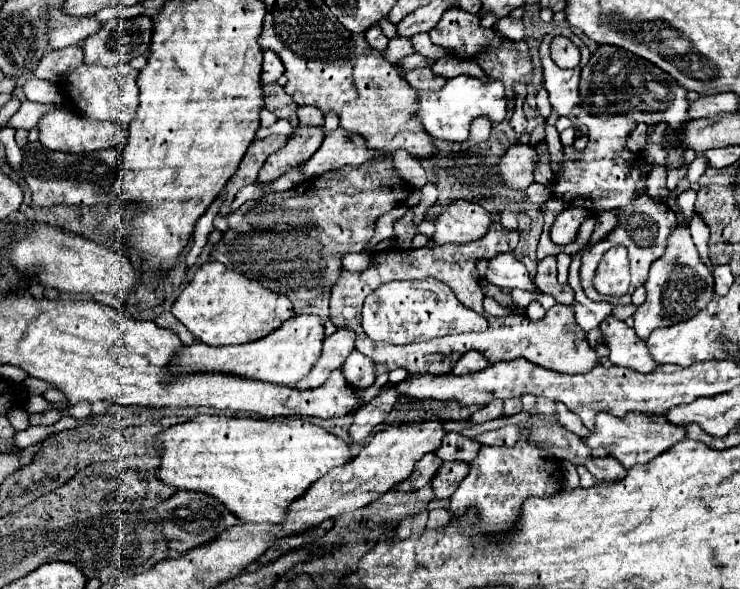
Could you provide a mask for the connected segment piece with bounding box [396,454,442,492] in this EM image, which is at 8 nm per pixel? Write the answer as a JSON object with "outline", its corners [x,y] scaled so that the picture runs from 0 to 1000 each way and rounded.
{"outline":[[[576,771],[559,795],[557,808],[546,818],[541,818],[535,829],[543,832],[543,835],[559,835],[559,832],[568,832],[573,829],[592,801],[592,795],[597,791],[597,781],[589,774],[589,771]]]}

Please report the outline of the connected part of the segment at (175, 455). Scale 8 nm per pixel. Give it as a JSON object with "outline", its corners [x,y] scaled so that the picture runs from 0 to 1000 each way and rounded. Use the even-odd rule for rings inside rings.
{"outline":[[[265,706],[251,720],[222,730],[214,747],[219,761],[214,812],[222,822],[297,846],[327,886],[384,886],[392,852],[405,846],[443,798],[478,778],[468,747],[405,710],[370,716]]]}

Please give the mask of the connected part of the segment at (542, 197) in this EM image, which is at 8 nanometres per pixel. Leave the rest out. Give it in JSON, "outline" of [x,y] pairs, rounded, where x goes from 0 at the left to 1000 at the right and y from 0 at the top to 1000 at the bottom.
{"outline":[[[728,311],[718,312],[711,321],[711,328],[714,329],[716,343],[723,346],[734,346],[746,334],[743,314],[732,314]]]}

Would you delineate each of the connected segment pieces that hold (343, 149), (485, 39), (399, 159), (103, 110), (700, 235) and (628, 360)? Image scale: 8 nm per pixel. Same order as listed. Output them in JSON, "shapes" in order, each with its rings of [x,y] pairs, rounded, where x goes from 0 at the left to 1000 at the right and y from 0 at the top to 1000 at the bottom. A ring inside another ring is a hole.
{"shapes":[[[[454,217],[451,224],[441,228],[435,248],[414,278],[408,278],[408,289],[414,302],[424,302],[443,289],[457,289],[462,282],[486,282],[503,265],[505,255],[495,248],[492,234]]],[[[611,14],[595,31],[595,37],[578,58],[581,58],[581,68],[589,78],[597,78],[597,81],[614,88],[614,95],[622,92],[624,102],[643,105],[657,122],[662,139],[676,136],[681,143],[686,170],[697,166],[697,153],[695,153],[697,139],[705,139],[705,143],[719,139],[722,112],[719,112],[719,102],[716,102],[714,75],[681,65],[668,48],[651,48],[646,24],[635,24],[624,14]]],[[[538,255],[538,258],[532,261],[532,275],[535,275],[532,282],[535,282],[538,295],[541,295],[551,312],[557,312],[557,316],[562,316],[562,319],[570,319],[570,316],[578,309],[576,292],[573,292],[568,272],[565,272],[565,268],[557,268],[551,258]]],[[[111,109],[92,129],[89,160],[92,160],[92,170],[100,177],[103,190],[111,194],[114,200],[151,204],[165,214],[173,214],[184,199],[184,185],[188,178],[185,129],[186,119],[181,119],[176,109],[162,109],[157,115]]],[[[943,363],[935,367],[932,394],[935,394],[935,407],[938,407],[938,414],[943,421],[943,431],[946,431],[946,445],[954,448],[957,455],[962,455],[959,431],[957,431],[957,404],[959,404],[959,394],[957,394],[957,384],[951,380],[951,374]]],[[[819,540],[811,557],[816,564],[827,618],[857,625],[862,632],[881,632],[889,621],[889,615],[876,601],[873,581],[868,581],[841,543]]]]}

